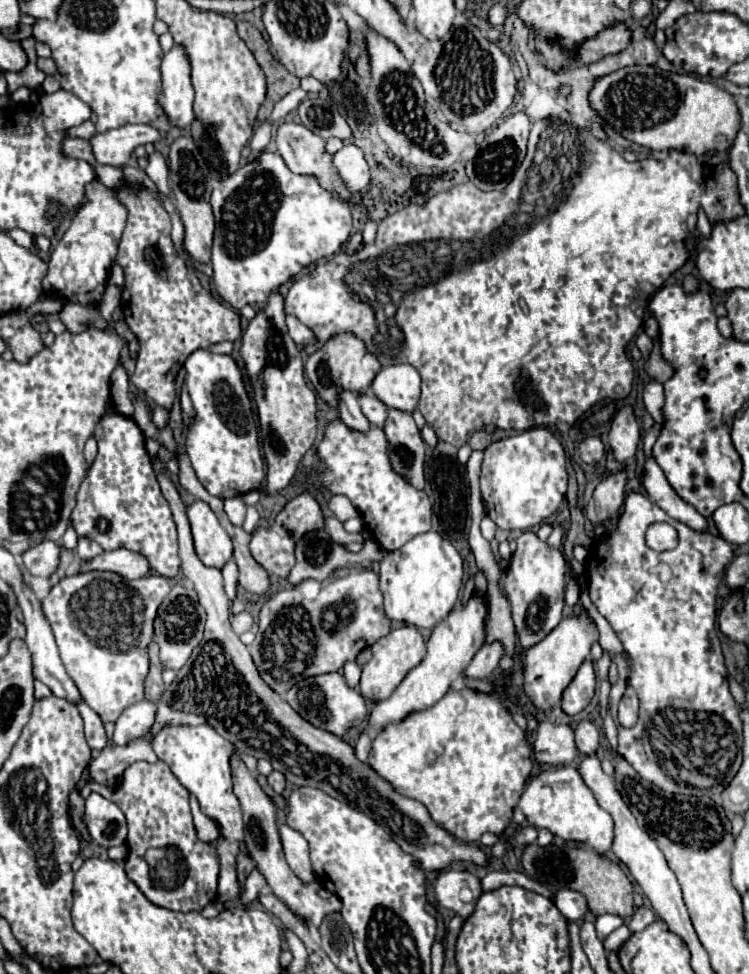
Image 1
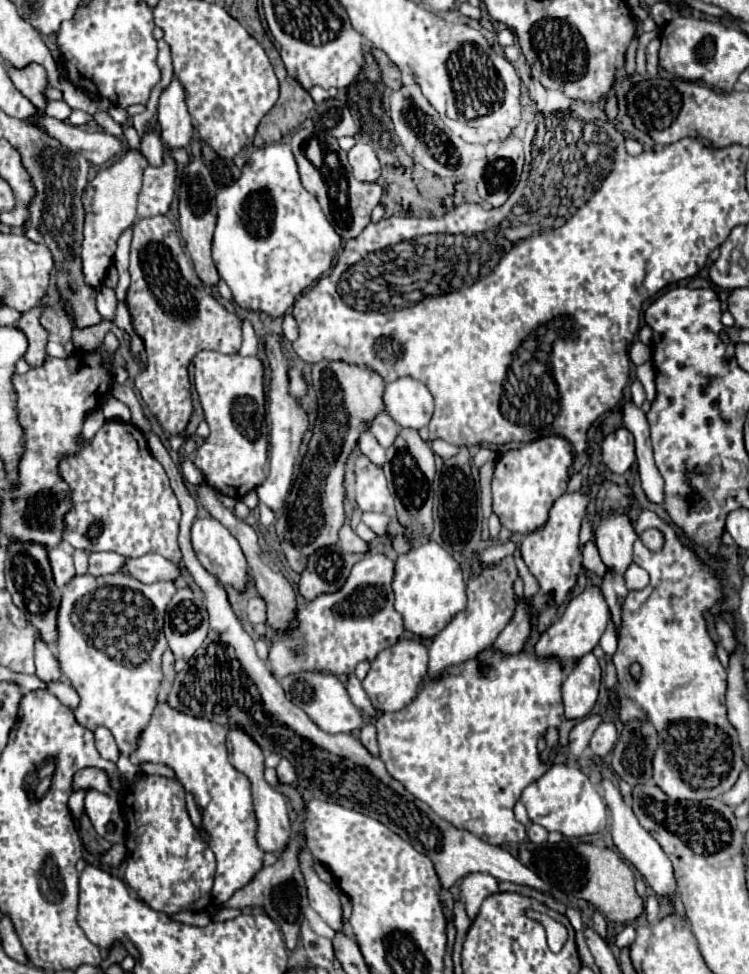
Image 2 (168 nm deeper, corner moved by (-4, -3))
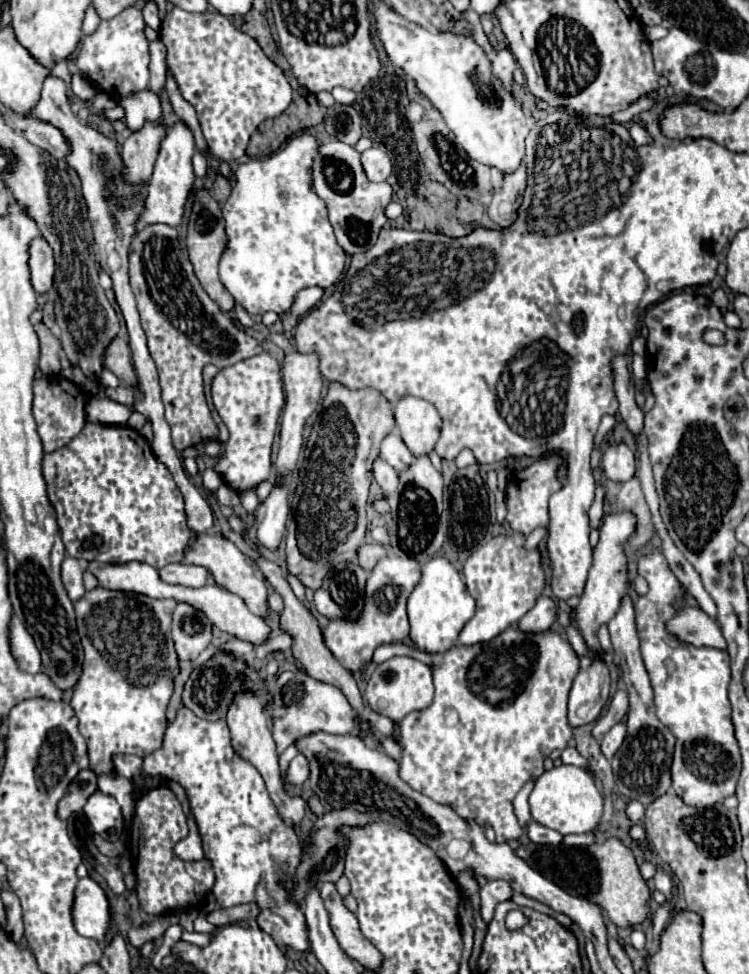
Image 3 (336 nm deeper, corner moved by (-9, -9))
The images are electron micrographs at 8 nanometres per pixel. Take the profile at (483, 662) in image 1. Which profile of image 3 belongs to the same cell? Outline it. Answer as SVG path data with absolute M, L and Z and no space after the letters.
M539 597L535 607L519 621L523 633L545 633L557 617L557 605L551 597Z

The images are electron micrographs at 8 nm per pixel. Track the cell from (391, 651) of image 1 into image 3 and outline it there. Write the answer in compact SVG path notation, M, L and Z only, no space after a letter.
M391 657L385 663L377 665L365 691L369 707L391 721L399 723L407 713L427 707L433 701L433 673L431 667L413 659L413 657Z

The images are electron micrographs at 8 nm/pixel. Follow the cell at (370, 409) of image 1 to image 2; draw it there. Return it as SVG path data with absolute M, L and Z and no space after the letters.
M382 413L382 415L378 415L378 419L374 419L370 431L378 439L378 443L384 449L388 449L396 441L396 437L400 433L400 427L398 427L398 423L394 423L394 419L390 419L388 413Z

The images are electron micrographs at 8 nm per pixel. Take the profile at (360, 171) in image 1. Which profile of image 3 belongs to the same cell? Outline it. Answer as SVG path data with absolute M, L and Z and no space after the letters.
M371 147L361 153L361 165L369 181L385 181L391 175L391 159L385 151Z

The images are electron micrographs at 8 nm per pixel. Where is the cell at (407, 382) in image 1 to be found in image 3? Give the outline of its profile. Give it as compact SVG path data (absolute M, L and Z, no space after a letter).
M403 397L395 403L395 421L399 433L409 447L409 451L417 455L427 455L437 439L441 429L441 417L429 401L421 397Z

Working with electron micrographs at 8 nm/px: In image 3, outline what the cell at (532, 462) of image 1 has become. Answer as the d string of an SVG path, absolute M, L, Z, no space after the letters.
M551 453L545 457L539 457L535 463L531 463L529 467L517 471L513 475L511 485L507 485L505 491L505 505L507 505L507 523L513 531L529 535L531 531L535 531L537 527L547 527L549 515L547 515L547 501L549 495L559 491L563 485L557 477L557 471L561 467L563 459L559 453Z

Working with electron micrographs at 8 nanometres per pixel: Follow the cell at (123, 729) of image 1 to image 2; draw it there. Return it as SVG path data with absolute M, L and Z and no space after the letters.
M158 703L150 725L142 731L138 749L130 755L136 765L164 763L174 769L182 787L194 795L194 801L202 813L202 831L208 833L208 847L214 851L218 867L212 887L212 901L216 905L226 903L234 891L248 885L262 869L264 851L256 843L256 815L252 807L250 781L244 773L236 771L228 761L226 749L226 725L218 725L208 719L180 713L168 703Z

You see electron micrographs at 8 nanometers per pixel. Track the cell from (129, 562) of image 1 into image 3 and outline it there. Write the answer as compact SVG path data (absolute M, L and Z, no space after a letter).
M169 563L159 569L159 577L171 585L185 585L185 587L203 587L207 579L207 569L197 565L183 565L183 563Z

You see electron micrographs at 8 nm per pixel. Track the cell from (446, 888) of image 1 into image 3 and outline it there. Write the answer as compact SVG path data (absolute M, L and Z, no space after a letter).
M487 881L481 887L481 917L483 917L483 921L489 923L493 919L495 905L511 899L511 895L513 895L513 889L509 887L507 881Z

